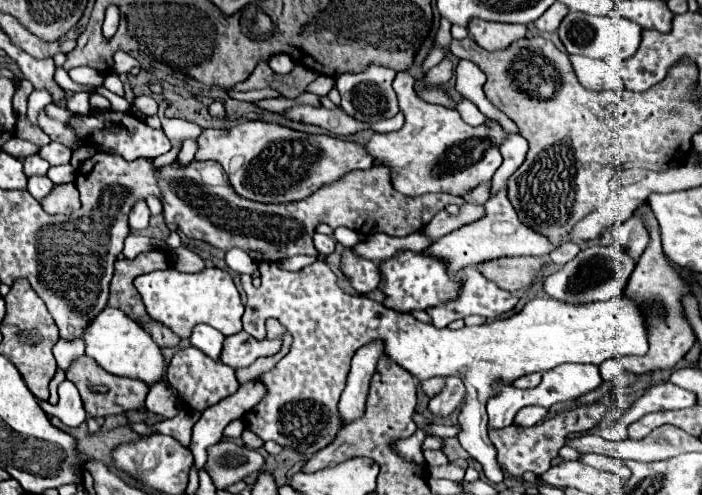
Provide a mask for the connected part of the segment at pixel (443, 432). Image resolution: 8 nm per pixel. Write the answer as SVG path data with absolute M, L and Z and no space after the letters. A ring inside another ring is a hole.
M433 424L427 428L427 436L437 436L437 438L451 438L459 433L459 425L441 426L441 424Z

